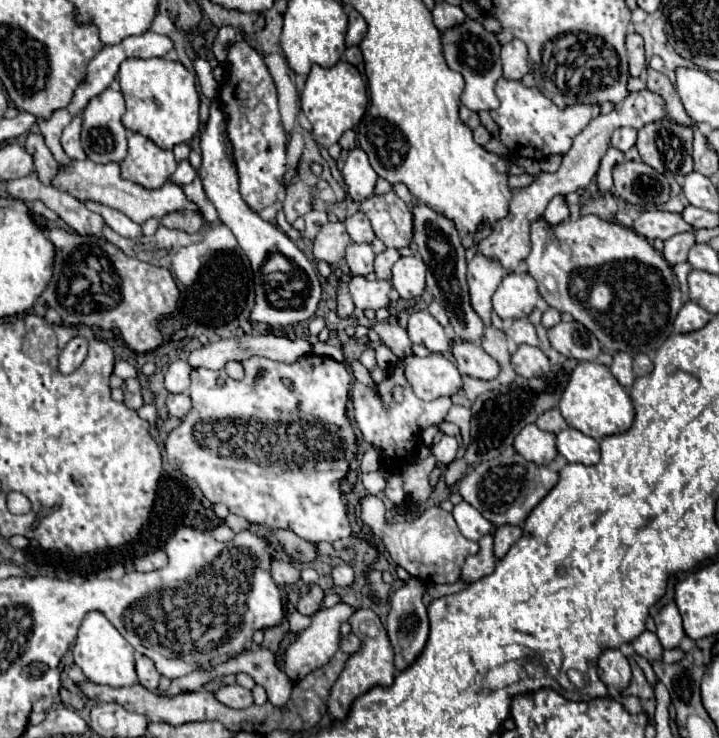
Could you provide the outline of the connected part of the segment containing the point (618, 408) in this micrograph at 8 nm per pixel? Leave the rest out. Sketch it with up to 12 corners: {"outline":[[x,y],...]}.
{"outline":[[579,362],[559,410],[595,440],[627,432],[627,390],[599,362]]}

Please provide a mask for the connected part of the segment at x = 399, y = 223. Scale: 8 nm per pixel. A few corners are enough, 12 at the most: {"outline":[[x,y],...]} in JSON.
{"outline":[[395,192],[371,196],[375,236],[387,248],[411,244],[411,210]]}

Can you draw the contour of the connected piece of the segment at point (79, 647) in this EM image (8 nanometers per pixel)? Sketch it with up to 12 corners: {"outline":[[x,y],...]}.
{"outline":[[101,612],[85,616],[71,654],[85,678],[137,682],[133,646]]}

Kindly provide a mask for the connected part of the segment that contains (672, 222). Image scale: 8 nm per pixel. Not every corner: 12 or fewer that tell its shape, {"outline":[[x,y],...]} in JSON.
{"outline":[[645,210],[633,230],[647,240],[697,232],[681,214]]}

